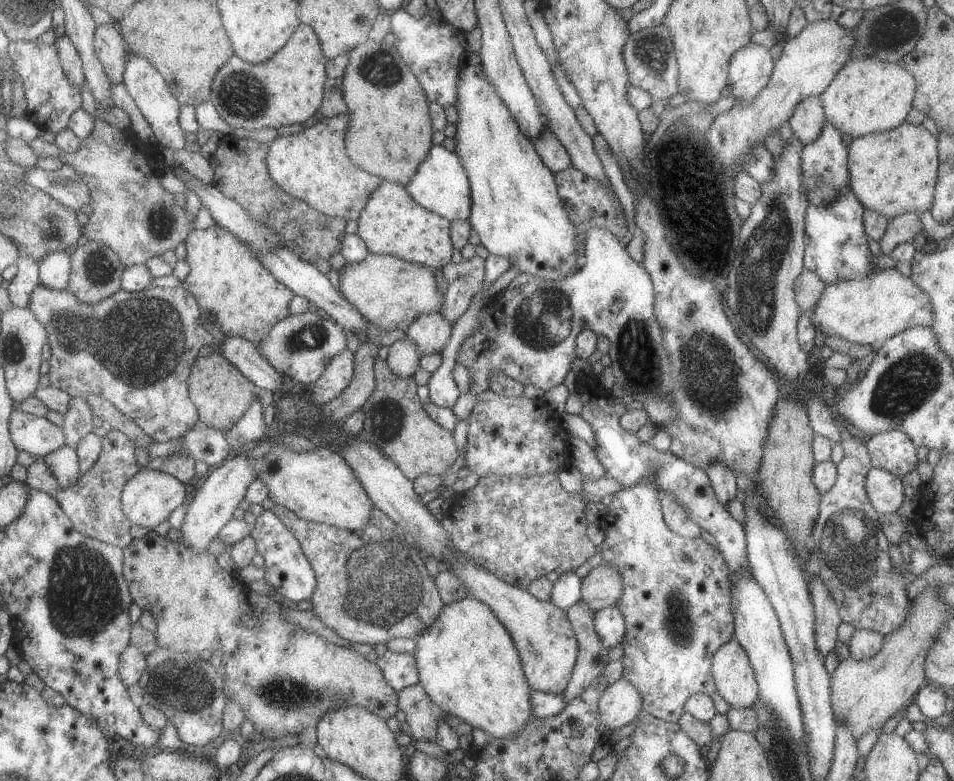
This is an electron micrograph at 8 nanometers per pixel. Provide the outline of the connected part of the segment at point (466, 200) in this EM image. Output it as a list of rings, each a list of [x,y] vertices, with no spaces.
[[[433,145],[428,158],[420,164],[415,178],[406,188],[423,208],[452,222],[470,220],[474,205],[472,184],[459,153],[451,152],[445,145]]]

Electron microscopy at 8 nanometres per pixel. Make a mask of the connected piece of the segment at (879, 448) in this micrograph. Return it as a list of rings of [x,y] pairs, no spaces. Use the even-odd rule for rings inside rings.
[[[883,431],[864,438],[871,467],[902,477],[917,468],[916,446],[899,431]]]

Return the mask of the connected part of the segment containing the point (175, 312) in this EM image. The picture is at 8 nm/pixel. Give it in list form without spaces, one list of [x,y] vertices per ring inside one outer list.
[[[40,282],[28,307],[48,330],[52,346],[51,386],[67,391],[72,397],[105,397],[152,436],[153,441],[160,443],[185,437],[201,422],[198,406],[190,395],[190,376],[199,358],[199,350],[207,345],[216,347],[218,340],[205,328],[197,297],[187,288],[151,286],[141,292],[122,288],[101,302],[89,304],[69,289],[57,290]]]

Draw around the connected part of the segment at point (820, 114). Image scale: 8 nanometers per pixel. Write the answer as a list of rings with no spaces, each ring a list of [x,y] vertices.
[[[818,96],[800,100],[788,118],[792,134],[805,146],[814,137],[819,136],[826,118],[822,109],[822,102]]]

